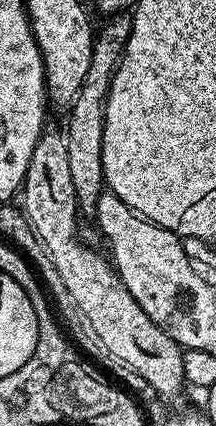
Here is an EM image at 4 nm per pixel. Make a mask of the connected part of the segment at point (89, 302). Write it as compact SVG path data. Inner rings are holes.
M46 129L30 156L29 168L26 169L26 180L21 187L22 209L31 222L36 236L40 238L49 257L55 264L57 271L63 279L63 284L70 294L70 298L75 302L90 333L101 342L102 346L112 355L114 361L124 363L126 367L131 368L137 374L141 374L148 384L153 386L154 390L161 398L167 399L179 393L185 388L184 380L184 358L183 348L167 336L161 328L150 320L149 316L141 310L133 296L129 295L129 290L125 288L124 282L116 273L112 263L106 258L95 252L81 240L77 234L77 213L79 207L76 200L75 188L70 173L69 161L67 157L67 146L65 134L59 129Z

